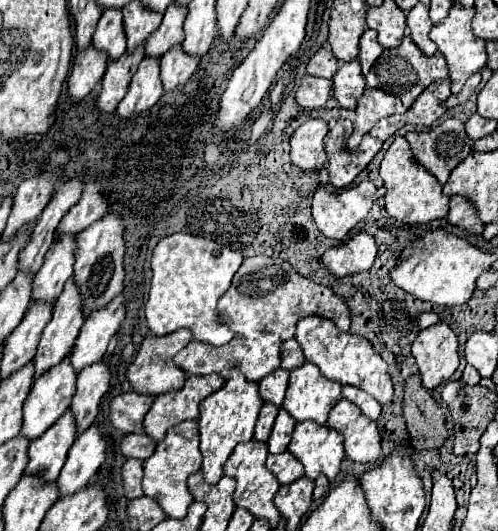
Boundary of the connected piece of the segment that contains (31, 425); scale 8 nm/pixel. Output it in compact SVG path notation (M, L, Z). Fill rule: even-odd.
M66 356L62 360L62 364L54 366L52 370L48 370L44 376L40 376L34 382L34 386L24 402L24 422L22 422L18 436L28 438L28 440L36 440L38 436L42 436L70 408L70 400L74 396L74 390L76 390L76 374L74 374L74 368Z

